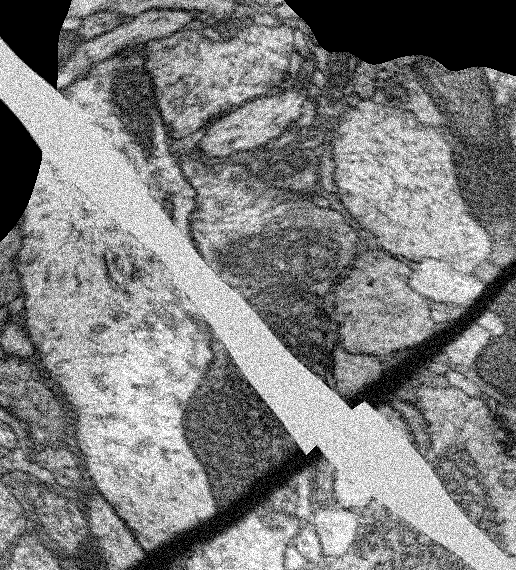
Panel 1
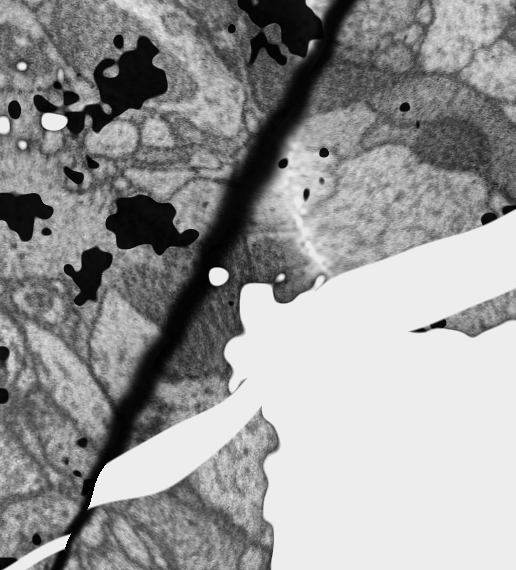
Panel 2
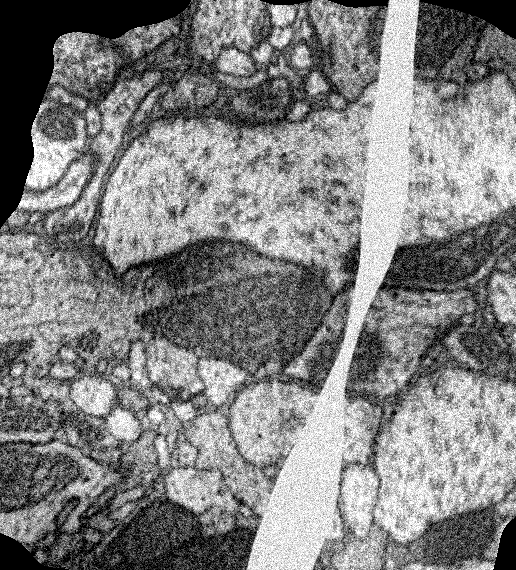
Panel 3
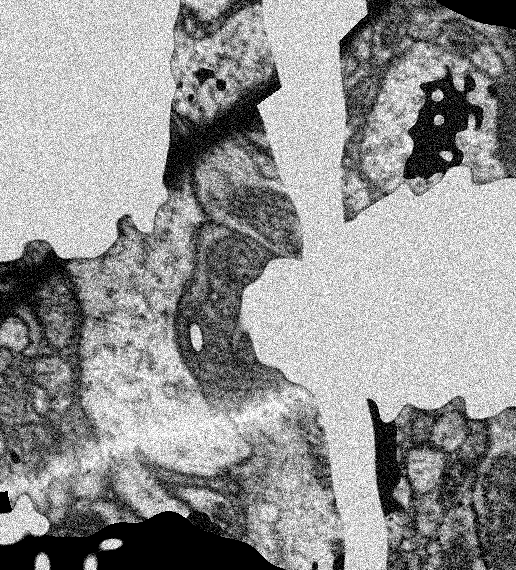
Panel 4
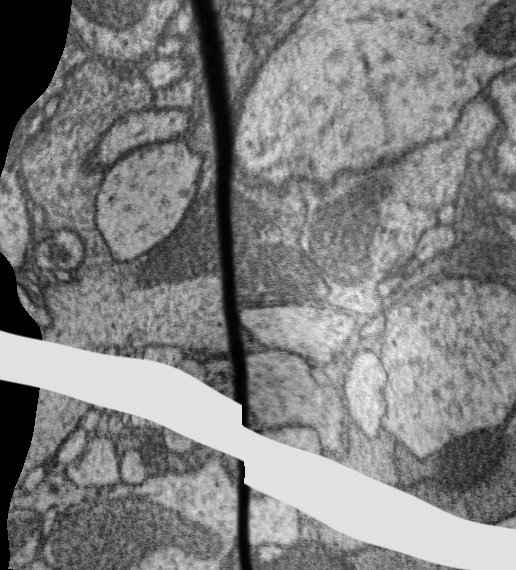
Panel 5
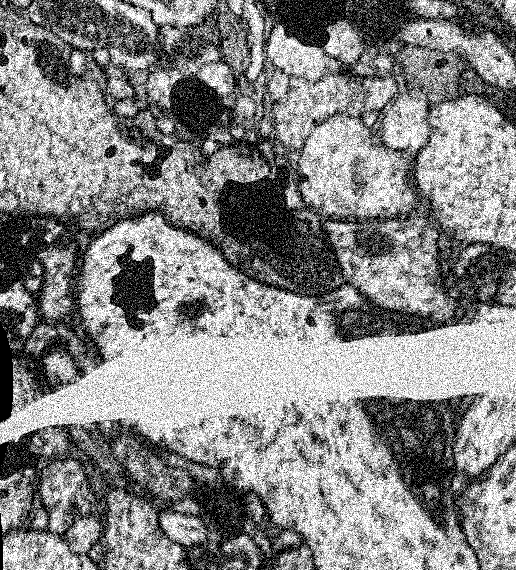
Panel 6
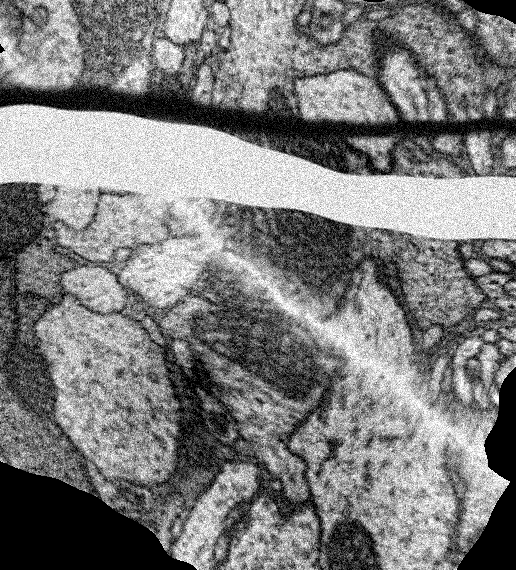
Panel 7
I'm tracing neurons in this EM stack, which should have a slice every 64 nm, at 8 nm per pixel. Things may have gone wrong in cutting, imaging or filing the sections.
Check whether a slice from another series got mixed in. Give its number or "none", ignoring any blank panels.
none

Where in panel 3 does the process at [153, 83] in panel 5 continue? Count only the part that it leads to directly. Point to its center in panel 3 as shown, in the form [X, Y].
[236, 62]

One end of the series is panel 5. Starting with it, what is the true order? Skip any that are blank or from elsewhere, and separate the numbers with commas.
5, 7, 2, 1, 4, 3, 6

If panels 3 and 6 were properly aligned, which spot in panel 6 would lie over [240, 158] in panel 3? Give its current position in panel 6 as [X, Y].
[239, 432]

